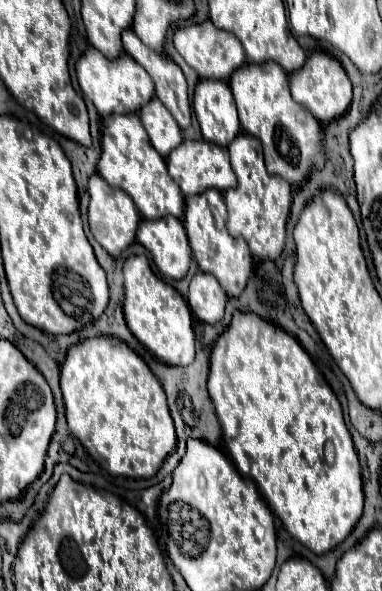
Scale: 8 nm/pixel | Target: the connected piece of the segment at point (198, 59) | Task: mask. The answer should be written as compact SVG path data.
M210 20L178 28L174 34L174 46L180 52L180 56L198 72L200 78L216 78L226 82L234 70L246 64L246 52L238 38L234 38L234 34L230 32L218 30Z

